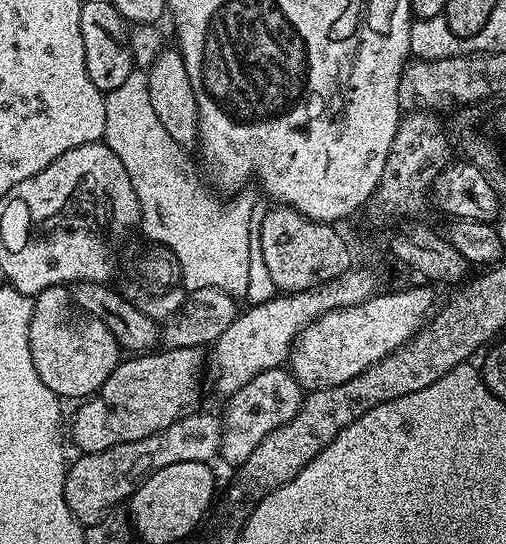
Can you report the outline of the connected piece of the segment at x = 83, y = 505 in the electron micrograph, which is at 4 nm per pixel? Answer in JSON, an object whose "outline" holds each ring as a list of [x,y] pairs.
{"outline":[[[193,411],[181,420],[175,420],[166,430],[138,438],[138,442],[122,442],[101,452],[77,455],[77,460],[67,465],[64,483],[64,501],[81,524],[98,522],[113,511],[115,504],[123,505],[150,474],[162,470],[162,466],[175,466],[178,462],[215,461],[220,451],[220,439],[224,433],[219,415]]]}

